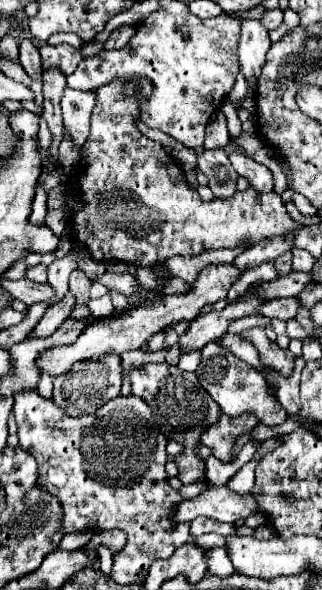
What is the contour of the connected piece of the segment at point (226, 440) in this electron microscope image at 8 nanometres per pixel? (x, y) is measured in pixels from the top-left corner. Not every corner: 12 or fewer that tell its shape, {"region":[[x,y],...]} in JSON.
{"region":[[251,412],[239,418],[221,414],[201,434],[221,462],[233,460],[233,446],[259,420]]}

